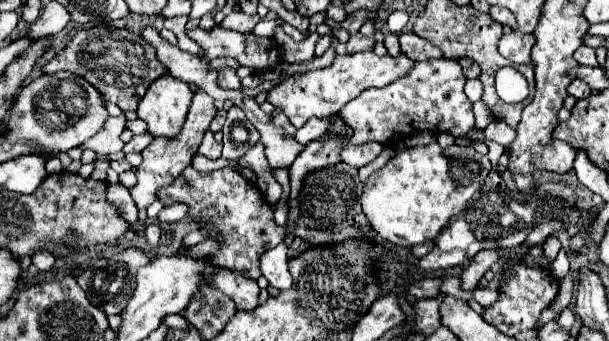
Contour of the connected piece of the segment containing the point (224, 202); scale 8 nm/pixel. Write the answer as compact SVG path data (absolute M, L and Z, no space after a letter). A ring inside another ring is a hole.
M187 167L171 185L163 187L159 191L159 199L165 205L173 205L175 201L187 203L189 215L201 221L207 221L207 229L215 233L221 239L221 249L213 253L211 257L219 267L255 267L257 277L261 277L259 271L259 257L263 251L279 245L285 239L285 229L279 227L273 221L273 209L265 201L263 193L259 189L245 181L235 169L225 167L211 173L195 171L193 167Z

